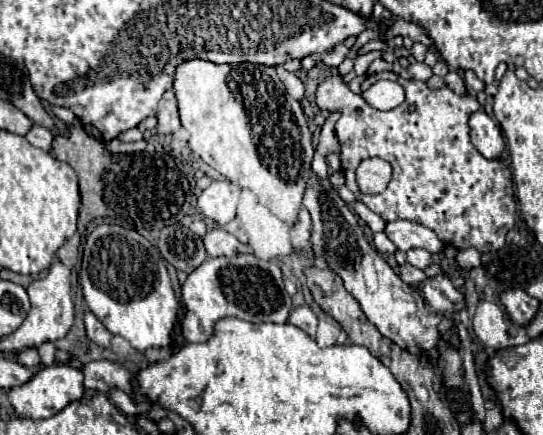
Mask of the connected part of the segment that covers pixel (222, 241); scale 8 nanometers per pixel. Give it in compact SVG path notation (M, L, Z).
M221 227L207 231L207 235L203 237L203 245L205 245L209 257L251 253L251 247L249 247L249 245L243 245L235 235L227 233L227 231L221 229Z

